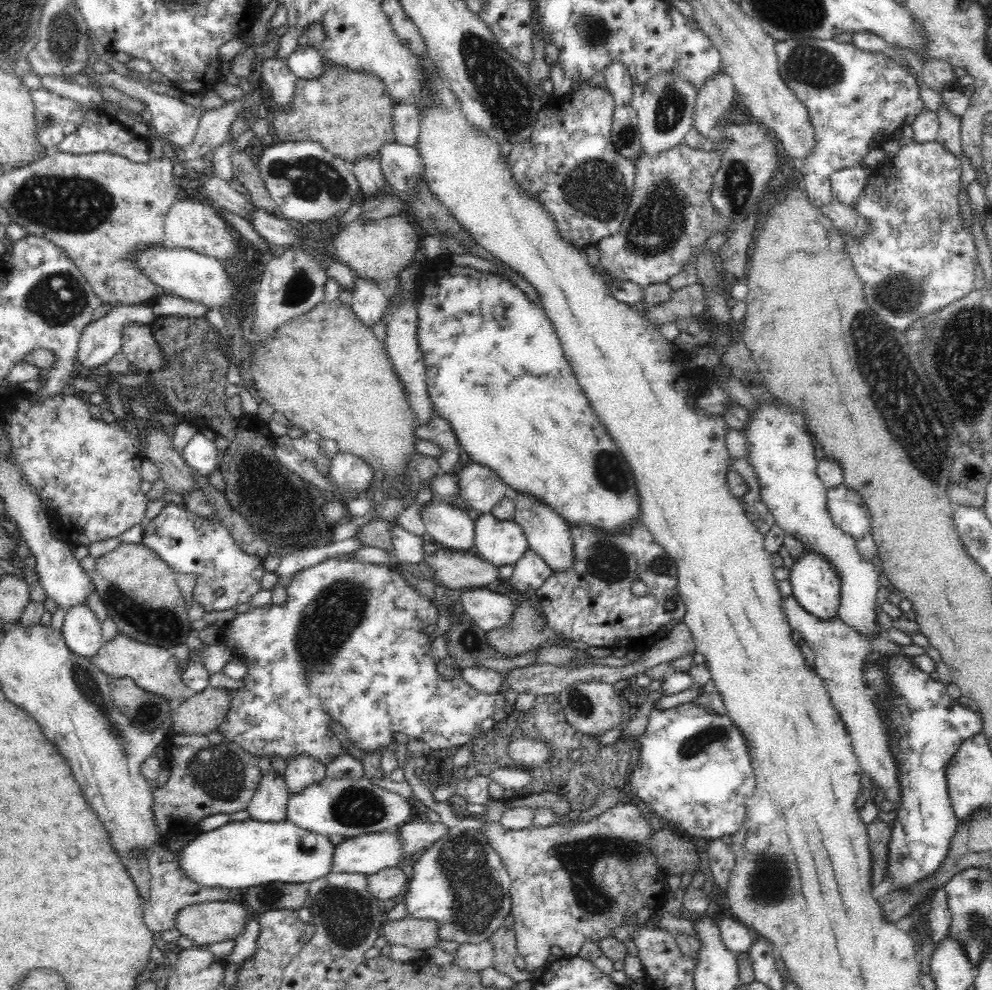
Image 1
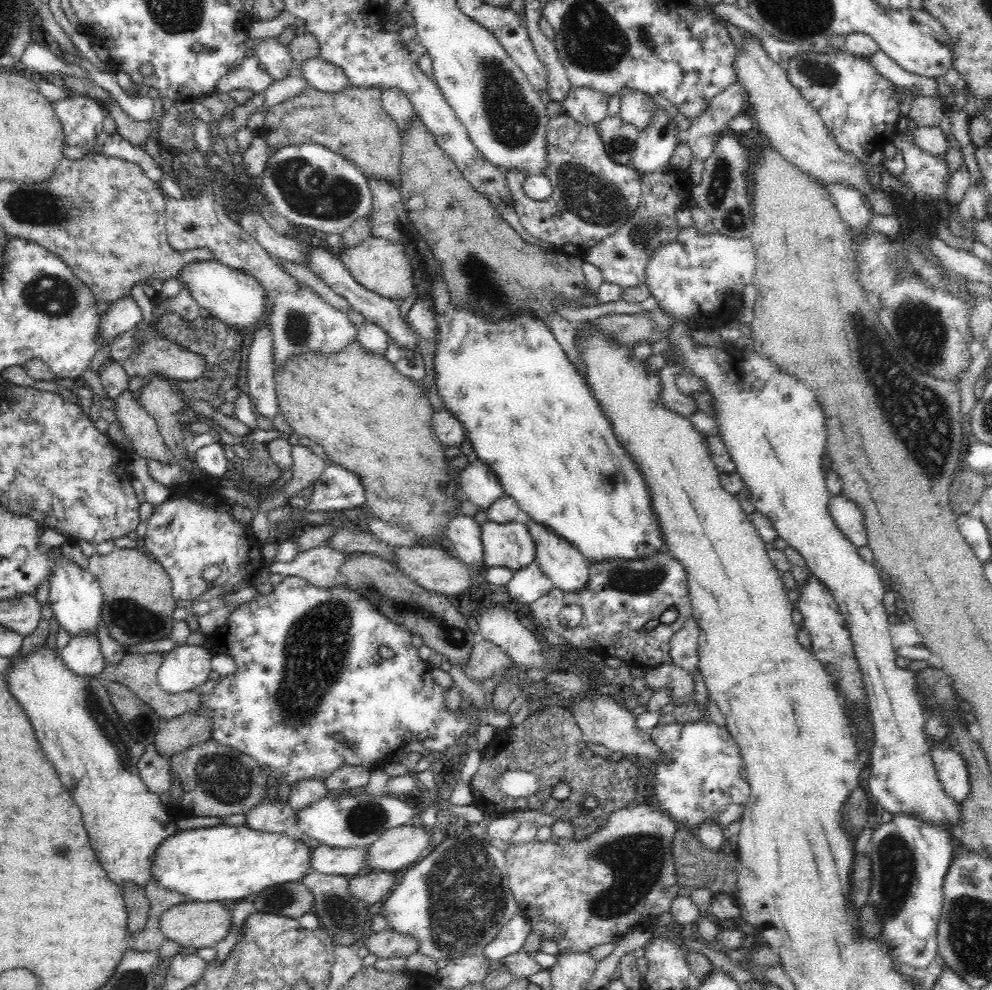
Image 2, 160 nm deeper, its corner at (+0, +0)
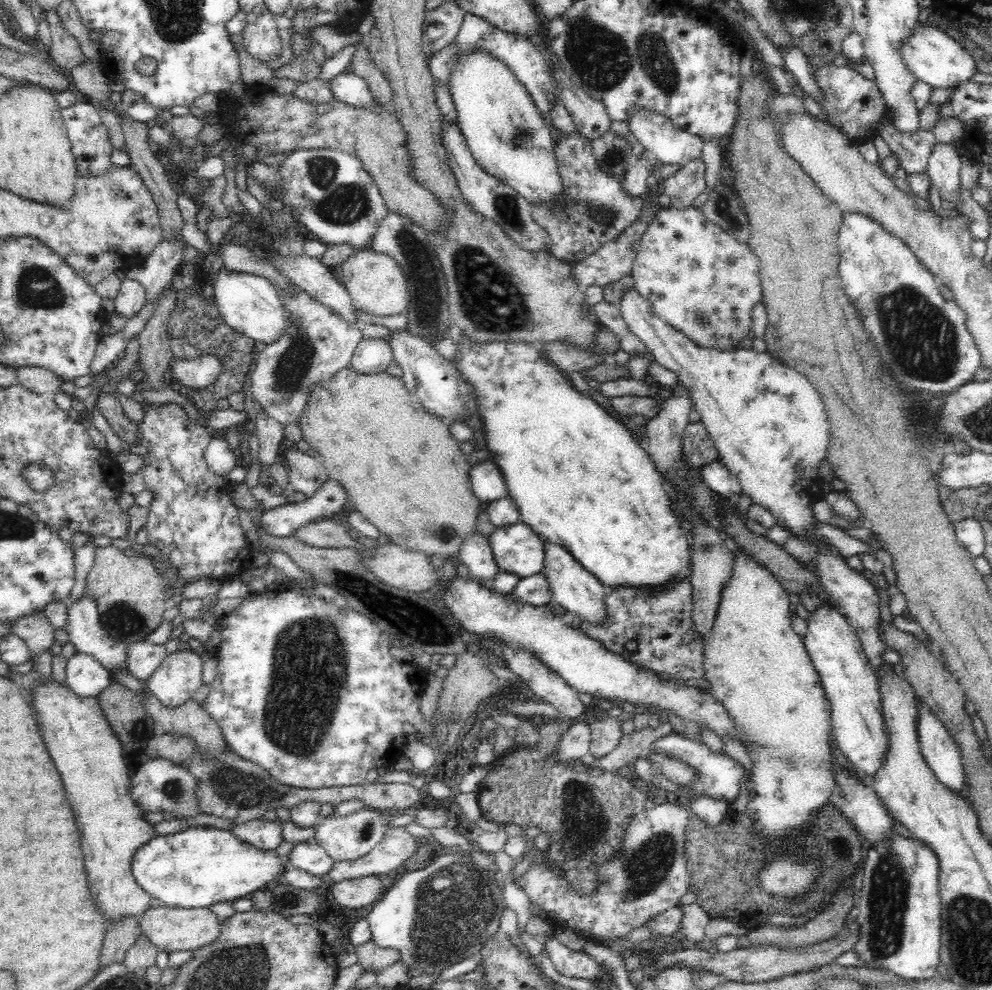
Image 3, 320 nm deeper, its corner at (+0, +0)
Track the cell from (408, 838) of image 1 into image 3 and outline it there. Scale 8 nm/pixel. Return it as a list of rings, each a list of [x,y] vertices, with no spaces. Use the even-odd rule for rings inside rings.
[[[404,827],[389,828],[383,839],[366,856],[353,861],[334,862],[326,880],[334,884],[370,875],[386,878],[386,874],[392,874],[396,868],[400,870],[404,860],[410,858],[419,845],[419,841]]]

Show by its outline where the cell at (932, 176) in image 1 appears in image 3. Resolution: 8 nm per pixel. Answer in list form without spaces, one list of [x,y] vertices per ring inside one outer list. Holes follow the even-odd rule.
[[[884,116],[880,118],[877,133],[886,141],[892,154],[898,155],[899,164],[907,174],[927,172],[929,157],[938,144],[932,131],[920,128],[912,134],[901,134]]]

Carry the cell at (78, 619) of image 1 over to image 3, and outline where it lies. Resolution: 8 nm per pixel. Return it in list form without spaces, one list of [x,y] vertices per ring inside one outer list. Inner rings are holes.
[[[78,653],[67,660],[66,685],[74,695],[82,698],[98,698],[99,694],[114,682],[110,671],[96,659]]]

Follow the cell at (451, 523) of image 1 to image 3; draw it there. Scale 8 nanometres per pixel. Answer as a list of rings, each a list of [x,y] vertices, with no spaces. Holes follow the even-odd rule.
[[[478,532],[463,540],[458,559],[466,564],[468,574],[480,582],[490,583],[502,571],[494,558],[489,539]]]

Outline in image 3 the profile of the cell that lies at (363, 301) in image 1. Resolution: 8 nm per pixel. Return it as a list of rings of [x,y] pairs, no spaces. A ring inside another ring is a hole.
[[[366,336],[355,348],[349,367],[358,375],[375,375],[384,373],[392,360],[393,350],[386,341]]]

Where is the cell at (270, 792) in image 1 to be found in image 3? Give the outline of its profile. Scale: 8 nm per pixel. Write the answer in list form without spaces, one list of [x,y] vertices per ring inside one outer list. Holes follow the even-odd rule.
[[[262,817],[234,825],[230,828],[230,832],[236,839],[260,851],[274,851],[283,841],[280,833],[281,825],[280,822],[270,822]]]

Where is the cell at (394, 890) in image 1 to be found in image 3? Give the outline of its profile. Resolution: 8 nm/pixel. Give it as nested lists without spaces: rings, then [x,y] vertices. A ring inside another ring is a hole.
[[[376,875],[341,880],[330,886],[332,896],[334,896],[333,900],[336,904],[344,906],[344,908],[368,906],[372,902],[377,902],[383,891],[385,891],[387,886],[380,884],[382,880],[386,880],[386,878]]]

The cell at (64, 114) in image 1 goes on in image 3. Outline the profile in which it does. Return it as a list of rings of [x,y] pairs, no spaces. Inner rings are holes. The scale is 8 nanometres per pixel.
[[[79,100],[69,108],[61,108],[61,118],[72,146],[72,153],[76,165],[78,165],[77,170],[80,176],[98,178],[98,176],[106,176],[112,168],[116,168],[111,159],[114,148],[110,143],[106,124],[103,123],[99,112],[92,104]]]

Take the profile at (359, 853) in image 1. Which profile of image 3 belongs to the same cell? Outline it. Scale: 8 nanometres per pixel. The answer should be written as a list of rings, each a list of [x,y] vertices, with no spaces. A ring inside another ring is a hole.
[[[315,839],[294,844],[287,858],[289,864],[314,876],[326,875],[334,865],[332,858]]]

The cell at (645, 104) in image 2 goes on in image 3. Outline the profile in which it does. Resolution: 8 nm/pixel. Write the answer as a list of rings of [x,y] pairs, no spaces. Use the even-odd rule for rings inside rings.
[[[638,112],[629,122],[632,135],[642,143],[659,165],[672,165],[682,170],[692,162],[702,159],[704,141],[674,127],[666,116],[652,112]]]

